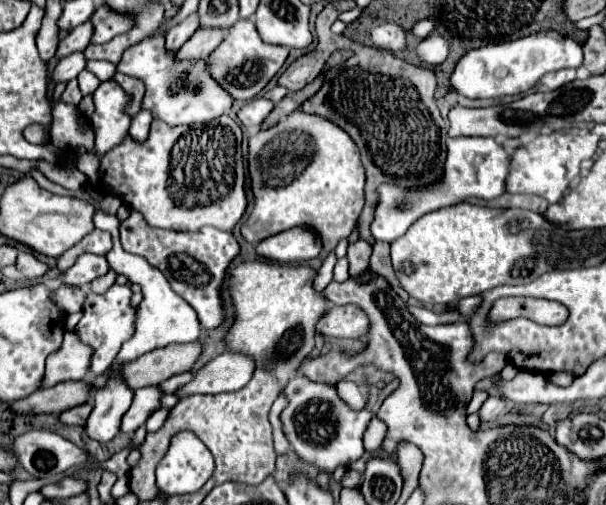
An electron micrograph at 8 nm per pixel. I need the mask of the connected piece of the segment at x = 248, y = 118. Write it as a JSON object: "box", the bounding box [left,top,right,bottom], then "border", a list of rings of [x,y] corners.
{"box":[237,97,273,127],"border":[[[255,97],[255,99],[251,99],[249,103],[245,103],[245,105],[239,109],[237,117],[239,117],[241,125],[245,125],[245,127],[259,127],[259,125],[263,123],[263,117],[265,117],[271,109],[273,109],[273,103],[271,103],[271,101],[263,99],[263,97]]]}

